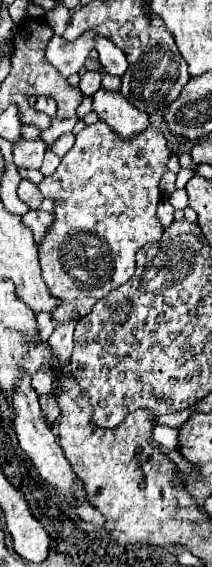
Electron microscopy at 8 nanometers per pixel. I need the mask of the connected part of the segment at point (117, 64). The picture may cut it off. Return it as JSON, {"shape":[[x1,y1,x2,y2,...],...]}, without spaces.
{"shape":[[97,34,95,36,95,50,99,52,99,62,107,74,111,74,111,76,125,74,125,70,127,70,125,54,109,38]]}

